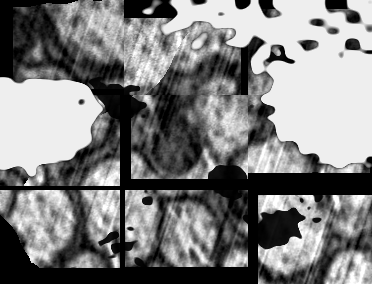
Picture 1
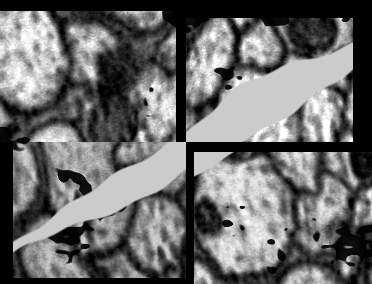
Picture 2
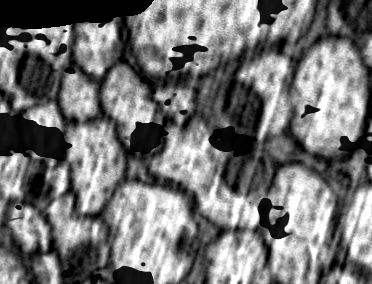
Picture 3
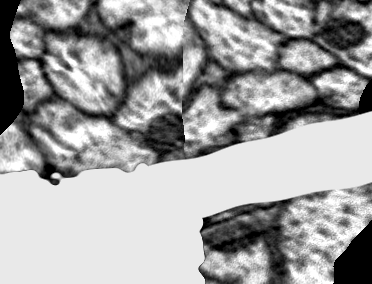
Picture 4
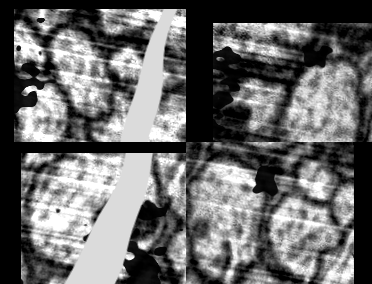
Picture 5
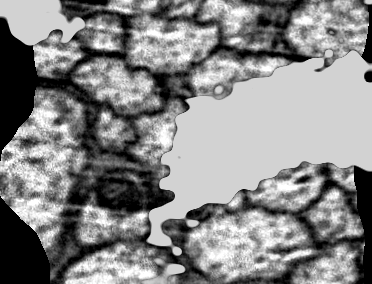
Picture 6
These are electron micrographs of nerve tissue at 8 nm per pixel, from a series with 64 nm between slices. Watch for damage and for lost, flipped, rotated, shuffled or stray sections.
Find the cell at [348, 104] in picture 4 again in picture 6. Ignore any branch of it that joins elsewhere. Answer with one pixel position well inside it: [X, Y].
[51, 55]

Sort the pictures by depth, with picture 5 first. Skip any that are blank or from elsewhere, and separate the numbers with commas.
5, 2, 1, 6, 3, 4

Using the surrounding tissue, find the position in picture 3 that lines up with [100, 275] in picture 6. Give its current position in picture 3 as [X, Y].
[321, 78]

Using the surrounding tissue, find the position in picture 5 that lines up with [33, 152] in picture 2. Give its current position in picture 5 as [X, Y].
[273, 209]

